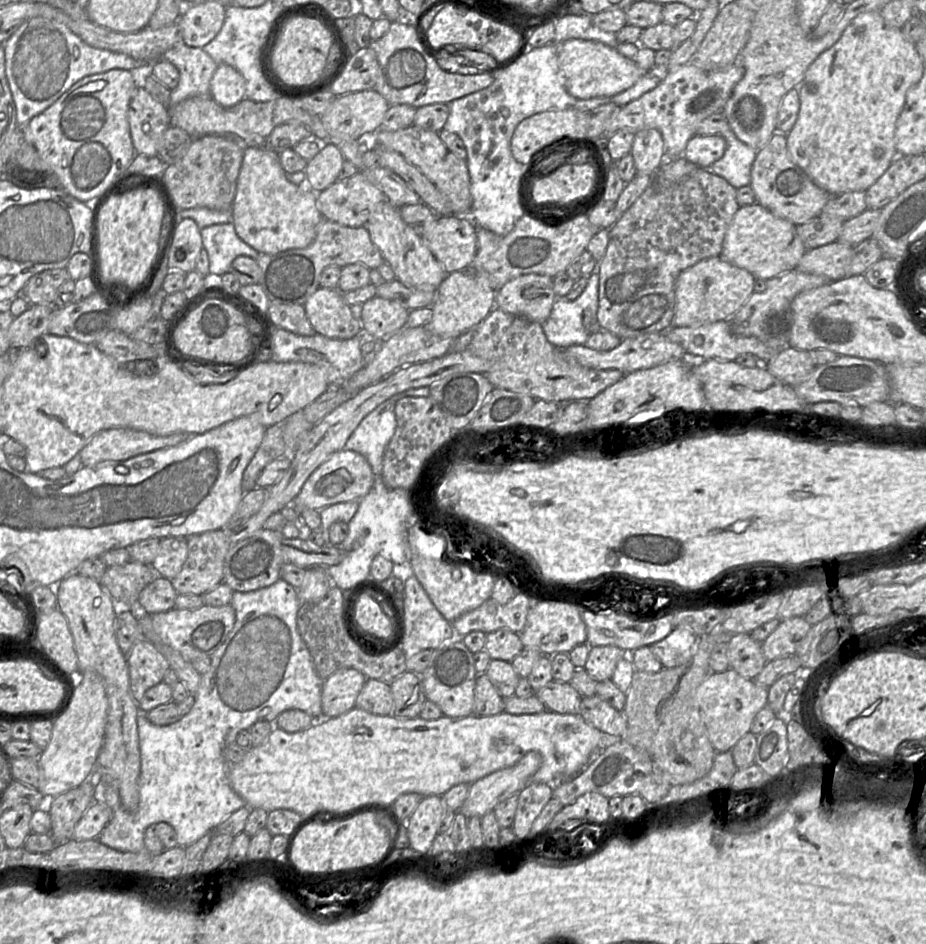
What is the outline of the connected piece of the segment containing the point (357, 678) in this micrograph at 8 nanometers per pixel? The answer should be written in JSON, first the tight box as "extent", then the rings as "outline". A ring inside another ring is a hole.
{"extent":[322,668,367,718],"outline":[[[341,668],[324,680],[322,685],[323,718],[340,716],[356,706],[356,700],[367,677],[353,668]]]}

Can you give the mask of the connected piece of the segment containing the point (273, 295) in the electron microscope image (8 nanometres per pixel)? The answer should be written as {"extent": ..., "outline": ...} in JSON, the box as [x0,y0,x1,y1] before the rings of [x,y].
{"extent":[256,218,384,305],"outline":[[[322,218],[316,227],[314,240],[307,247],[288,249],[277,254],[259,253],[256,262],[260,268],[259,284],[270,302],[304,305],[320,288],[320,276],[327,266],[342,268],[360,263],[369,269],[376,269],[384,262],[384,258],[365,226],[349,227]]]}

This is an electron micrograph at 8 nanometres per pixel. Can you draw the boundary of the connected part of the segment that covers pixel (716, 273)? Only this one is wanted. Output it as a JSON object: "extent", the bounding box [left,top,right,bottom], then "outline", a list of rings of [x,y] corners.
{"extent":[673,256,755,327],"outline":[[[720,256],[703,259],[682,271],[675,283],[675,314],[673,327],[697,327],[728,320],[754,292],[755,277]]]}

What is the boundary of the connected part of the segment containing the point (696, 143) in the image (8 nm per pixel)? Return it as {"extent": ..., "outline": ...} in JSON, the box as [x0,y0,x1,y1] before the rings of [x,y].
{"extent":[683,135,727,169],"outline":[[[695,135],[687,143],[683,157],[698,167],[709,169],[725,153],[727,144],[723,136]]]}

